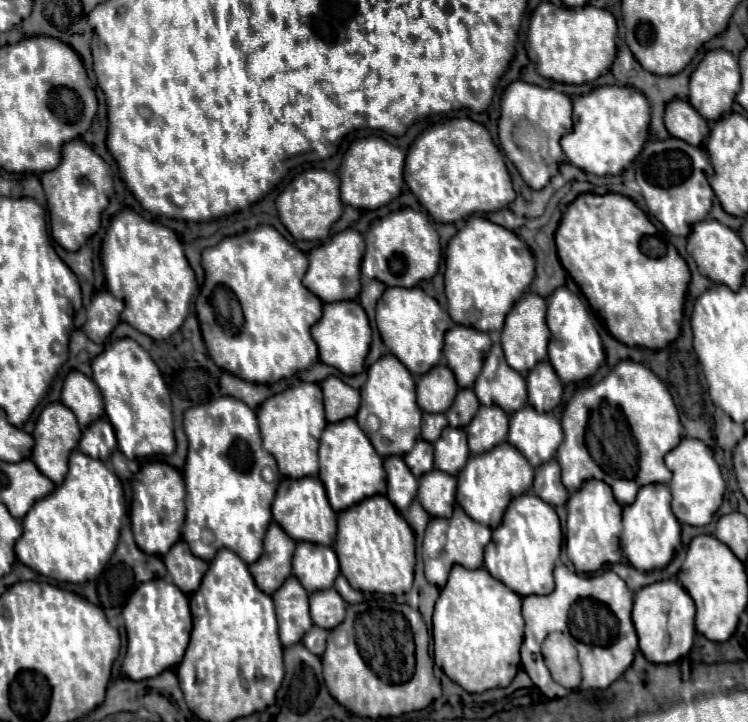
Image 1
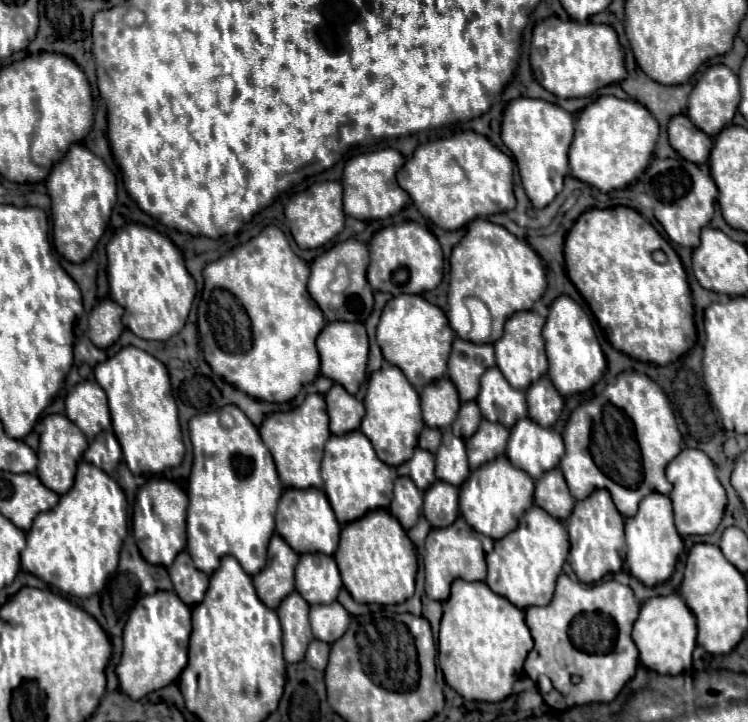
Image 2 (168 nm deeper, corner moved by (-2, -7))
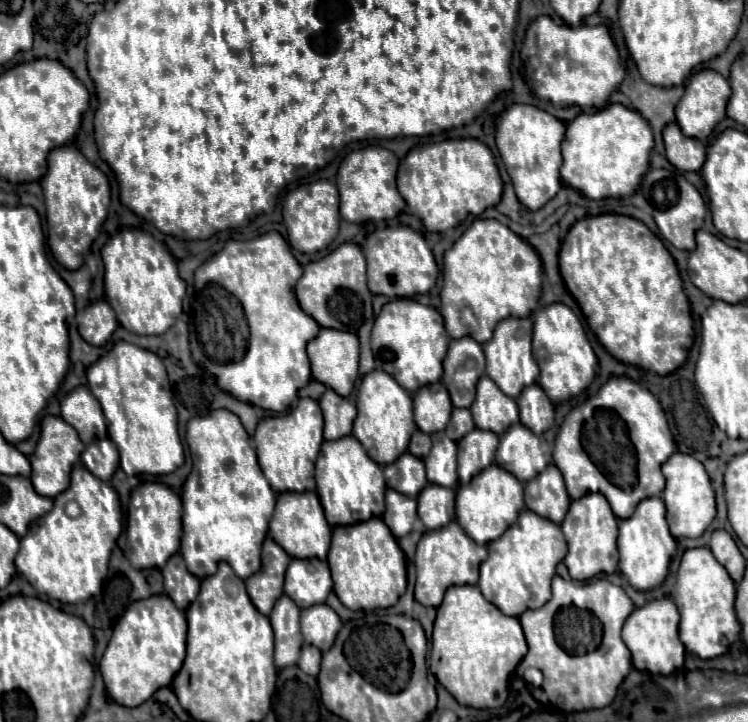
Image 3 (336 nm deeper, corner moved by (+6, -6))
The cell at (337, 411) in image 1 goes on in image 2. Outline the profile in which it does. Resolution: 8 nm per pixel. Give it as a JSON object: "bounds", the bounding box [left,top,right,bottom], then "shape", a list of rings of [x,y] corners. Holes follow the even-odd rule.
{"bounds":[325,384,365,434],"shape":[[[333,384],[333,388],[325,394],[325,402],[327,402],[333,434],[347,434],[359,428],[365,412],[363,402],[351,396],[343,386]]]}

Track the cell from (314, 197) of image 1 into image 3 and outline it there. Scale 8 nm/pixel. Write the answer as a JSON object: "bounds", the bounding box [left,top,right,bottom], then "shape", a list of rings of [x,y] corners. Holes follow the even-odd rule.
{"bounds":[283,179,339,253],"shape":[[[321,179],[291,191],[283,203],[283,223],[293,249],[301,253],[317,253],[325,249],[339,231],[339,193],[335,191],[335,183]]]}

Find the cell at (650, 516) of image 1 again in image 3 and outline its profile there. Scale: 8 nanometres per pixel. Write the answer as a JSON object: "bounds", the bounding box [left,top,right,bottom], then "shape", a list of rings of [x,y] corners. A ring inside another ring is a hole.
{"bounds":[619,497,675,591],"shape":[[[647,497],[643,499],[631,517],[619,521],[619,569],[623,577],[641,591],[659,587],[669,571],[671,555],[675,553],[675,537],[669,533],[667,521],[665,521],[665,507],[661,497]]]}

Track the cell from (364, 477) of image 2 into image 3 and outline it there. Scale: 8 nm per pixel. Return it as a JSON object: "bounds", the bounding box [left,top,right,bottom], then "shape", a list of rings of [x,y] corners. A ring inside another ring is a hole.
{"bounds":[315,437,385,527],"shape":[[[341,437],[337,441],[323,441],[319,457],[315,461],[315,481],[317,495],[323,503],[327,521],[331,527],[361,523],[363,519],[379,517],[383,513],[383,495],[385,495],[385,479],[383,467],[379,467],[361,447],[361,443],[353,437]]]}

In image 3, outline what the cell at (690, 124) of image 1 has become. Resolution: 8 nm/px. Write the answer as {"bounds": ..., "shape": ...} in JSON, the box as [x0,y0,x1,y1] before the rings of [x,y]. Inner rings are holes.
{"bounds":[663,123,705,171],"shape":[[[669,123],[663,129],[663,141],[667,159],[681,171],[699,171],[705,159],[705,145],[699,139],[685,137],[677,123]]]}

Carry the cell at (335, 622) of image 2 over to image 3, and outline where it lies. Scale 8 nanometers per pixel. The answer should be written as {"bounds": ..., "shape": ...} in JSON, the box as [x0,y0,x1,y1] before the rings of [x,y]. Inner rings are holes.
{"bounds":[301,605,341,651],"shape":[[[315,605],[301,611],[301,633],[305,643],[327,651],[341,627],[339,615],[329,605]]]}

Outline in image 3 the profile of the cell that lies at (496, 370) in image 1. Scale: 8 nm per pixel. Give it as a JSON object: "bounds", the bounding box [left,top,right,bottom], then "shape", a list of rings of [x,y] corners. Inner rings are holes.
{"bounds":[471,377,519,435],"shape":[[[489,377],[479,379],[475,401],[471,405],[471,413],[479,429],[495,431],[497,435],[507,431],[511,423],[519,421],[515,399],[507,397]]]}

